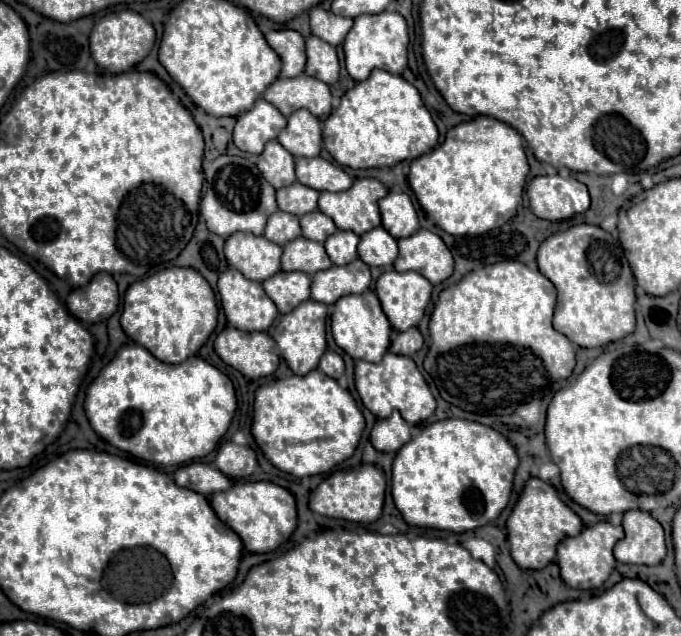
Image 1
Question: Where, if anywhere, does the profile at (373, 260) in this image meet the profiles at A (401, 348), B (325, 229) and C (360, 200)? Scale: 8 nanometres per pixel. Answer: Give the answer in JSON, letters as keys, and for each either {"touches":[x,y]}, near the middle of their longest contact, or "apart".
{"A":"apart","B":"apart","C":{"touches":[370,230]}}

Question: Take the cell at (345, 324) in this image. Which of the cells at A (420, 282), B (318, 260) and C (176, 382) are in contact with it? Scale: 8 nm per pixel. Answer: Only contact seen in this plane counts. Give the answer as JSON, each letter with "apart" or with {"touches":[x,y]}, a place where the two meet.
{"A":{"touches":[383,309]},"B":"apart","C":"apart"}

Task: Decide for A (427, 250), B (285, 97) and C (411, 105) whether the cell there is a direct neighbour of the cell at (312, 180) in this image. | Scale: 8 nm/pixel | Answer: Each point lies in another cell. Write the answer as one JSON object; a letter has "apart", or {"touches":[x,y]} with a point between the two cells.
{"A":"apart","B":"apart","C":{"touches":[338,164]}}

